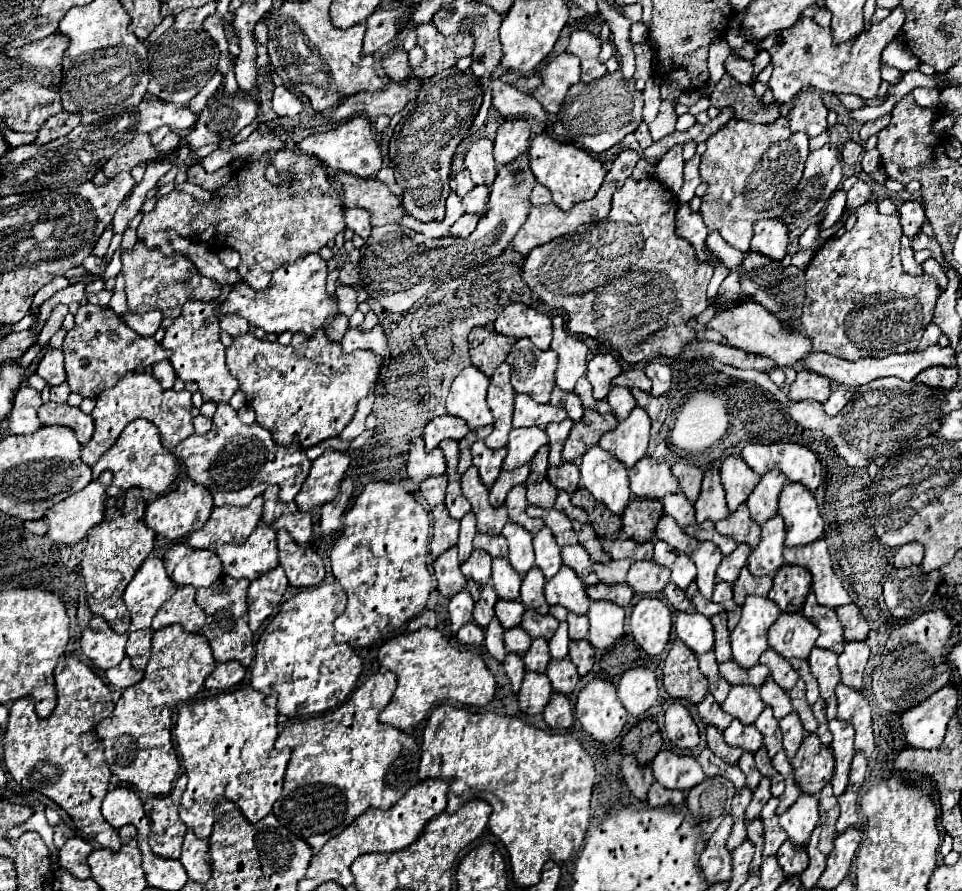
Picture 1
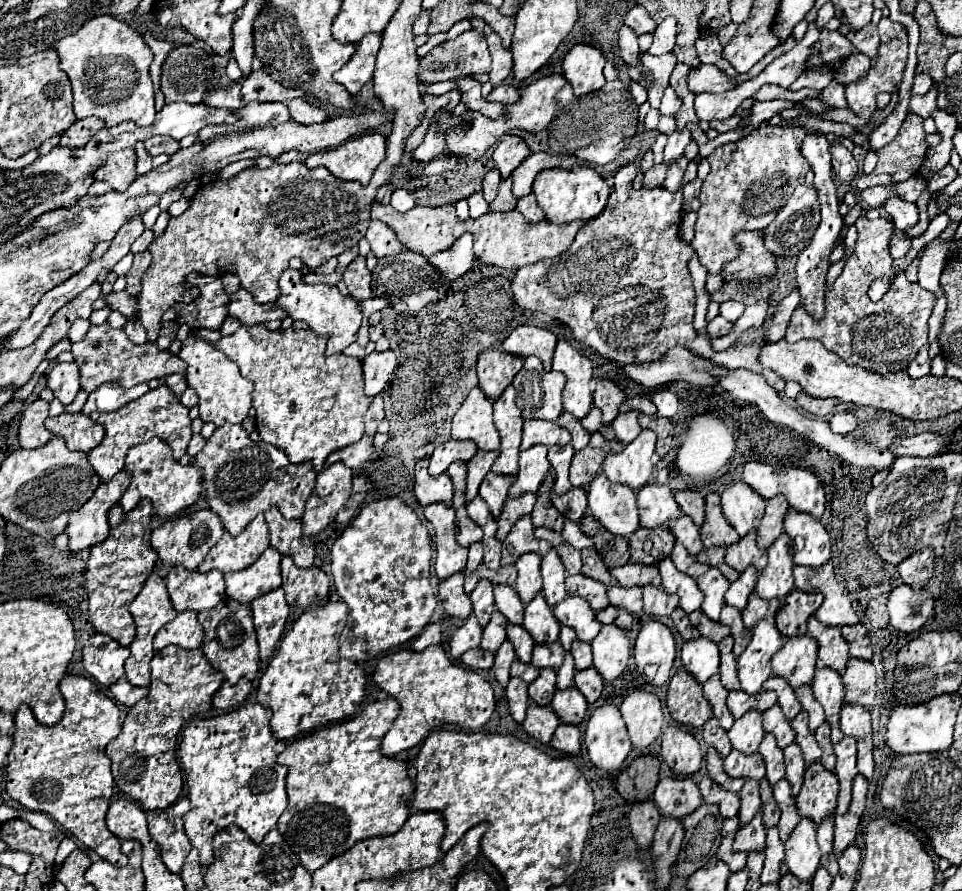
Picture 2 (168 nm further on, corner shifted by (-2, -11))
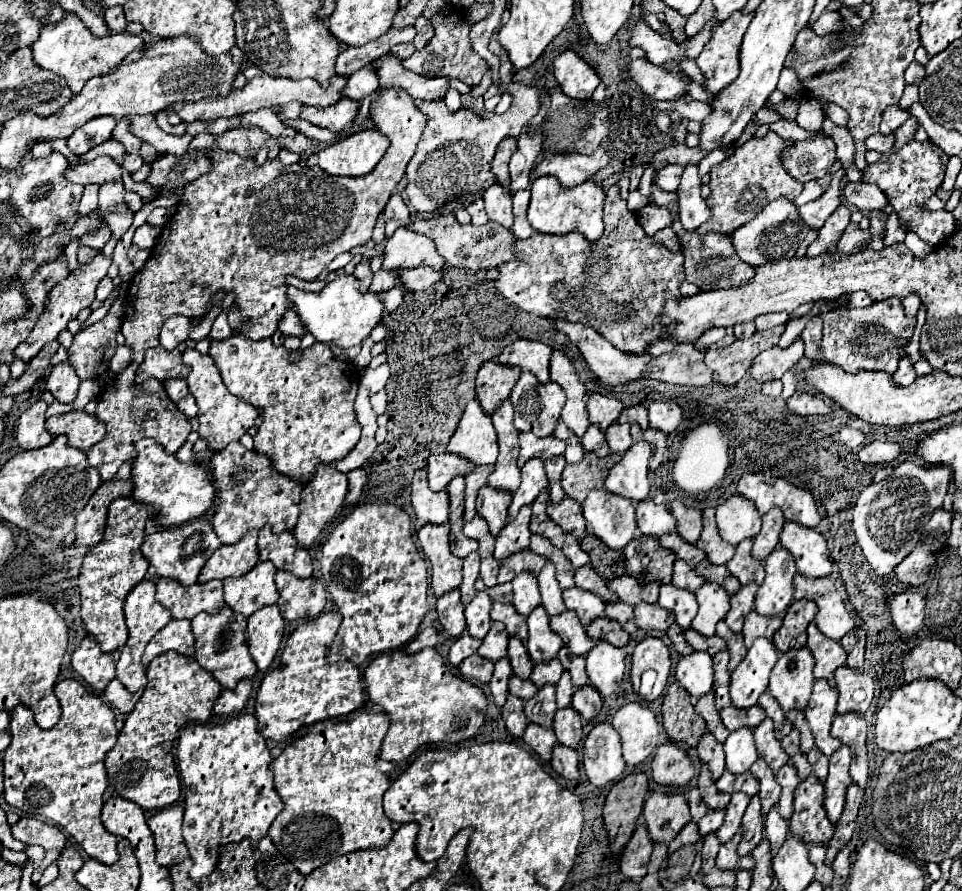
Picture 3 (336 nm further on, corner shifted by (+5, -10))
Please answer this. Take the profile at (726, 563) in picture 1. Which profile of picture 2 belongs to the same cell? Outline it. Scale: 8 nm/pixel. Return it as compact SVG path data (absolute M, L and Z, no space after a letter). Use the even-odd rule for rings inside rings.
M754 566L746 568L740 578L736 582L730 584L728 592L726 592L726 604L738 608L740 612L746 608L748 596L754 592L754 582L758 580L758 570Z

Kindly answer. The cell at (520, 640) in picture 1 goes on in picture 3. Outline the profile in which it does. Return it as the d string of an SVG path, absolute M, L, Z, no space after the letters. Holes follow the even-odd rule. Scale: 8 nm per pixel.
M511 675L509 679L509 693L517 695L519 699L527 699L527 697L533 697L535 695L535 683L531 679L519 679L515 675Z

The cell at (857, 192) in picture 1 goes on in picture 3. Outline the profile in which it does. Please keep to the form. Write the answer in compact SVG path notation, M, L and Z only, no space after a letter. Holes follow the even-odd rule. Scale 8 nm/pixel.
M841 205L841 207L825 221L825 225L821 227L819 237L807 247L807 255L809 255L809 257L811 257L811 255L815 257L815 255L827 253L829 247L831 247L833 243L837 243L839 237L843 235L845 227L849 225L849 219L851 219L849 207L847 207L847 205Z

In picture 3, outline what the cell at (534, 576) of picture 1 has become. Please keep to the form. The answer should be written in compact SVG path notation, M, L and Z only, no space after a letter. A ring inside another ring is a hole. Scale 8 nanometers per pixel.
M543 605L535 607L529 617L527 617L527 625L529 625L529 639L527 639L527 651L533 657L533 661L547 661L551 657L557 655L559 647L563 645L563 641L559 639L557 633L553 633L553 629L549 627L549 615L543 609Z

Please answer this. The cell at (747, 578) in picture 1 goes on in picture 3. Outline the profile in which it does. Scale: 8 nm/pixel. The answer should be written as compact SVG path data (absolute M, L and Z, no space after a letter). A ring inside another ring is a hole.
M757 611L747 613L745 625L743 625L743 637L745 637L745 647L749 649L755 637L773 637L773 633L781 627L781 617L767 617Z

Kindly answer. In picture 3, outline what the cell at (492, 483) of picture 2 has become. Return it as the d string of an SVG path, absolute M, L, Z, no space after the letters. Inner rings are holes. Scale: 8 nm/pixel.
M483 485L477 495L477 513L489 523L489 533L497 535L507 523L507 507L511 503L511 493Z

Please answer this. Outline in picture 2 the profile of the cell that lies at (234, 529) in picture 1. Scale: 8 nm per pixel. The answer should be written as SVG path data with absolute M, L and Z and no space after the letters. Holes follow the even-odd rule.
M260 514L246 526L246 530L240 536L224 532L222 540L208 552L198 570L200 572L244 570L252 566L268 546L270 546L268 526L264 516Z

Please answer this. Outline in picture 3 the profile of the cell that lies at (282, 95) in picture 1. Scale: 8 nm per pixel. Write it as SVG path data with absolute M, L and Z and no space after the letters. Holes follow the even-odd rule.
M343 97L339 103L331 107L303 107L299 117L317 127L325 127L341 133L351 125L351 121L357 115L357 109L359 109L359 103L351 101L349 97Z

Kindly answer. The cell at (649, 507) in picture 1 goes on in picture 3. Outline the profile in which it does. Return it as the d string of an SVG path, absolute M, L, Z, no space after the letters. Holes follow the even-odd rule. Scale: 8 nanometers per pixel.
M639 535L623 549L623 553L629 575L645 575L647 581L655 579L659 583L671 581L675 553L671 553L671 549L663 549L655 537Z

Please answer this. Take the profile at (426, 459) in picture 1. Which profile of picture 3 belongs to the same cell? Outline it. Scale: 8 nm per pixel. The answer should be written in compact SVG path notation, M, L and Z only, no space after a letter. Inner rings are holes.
M417 469L411 483L411 505L415 509L415 529L421 529L427 521L449 521L449 497L447 491L431 491L427 485L427 471Z

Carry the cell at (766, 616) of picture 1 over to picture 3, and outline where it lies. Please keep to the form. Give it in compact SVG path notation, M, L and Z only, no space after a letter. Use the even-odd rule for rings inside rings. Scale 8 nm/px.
M759 637L753 641L745 659L731 673L731 701L739 709L757 703L759 695L767 689L769 673L779 659L779 651L771 639Z

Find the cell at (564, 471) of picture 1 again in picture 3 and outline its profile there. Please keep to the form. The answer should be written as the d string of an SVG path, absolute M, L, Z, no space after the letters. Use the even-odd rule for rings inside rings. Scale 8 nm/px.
M565 497L561 503L547 503L547 515L565 531L581 539L585 535L585 521L581 505L571 497Z

